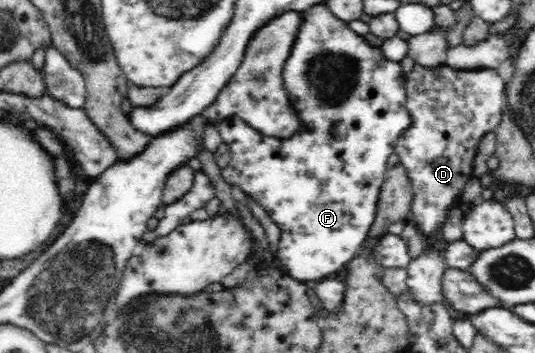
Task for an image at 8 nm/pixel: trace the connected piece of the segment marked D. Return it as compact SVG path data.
M416 65L408 74L406 88L406 110L411 117L410 125L402 131L397 139L395 152L400 162L407 169L411 181L413 197L410 213L414 217L414 226L428 238L433 245L445 245L442 237L442 226L446 222L450 210L460 204L459 197L464 186L475 176L473 161L477 154L478 142L487 133L494 132L501 121L502 106L506 103L505 81L496 70L476 69L459 70L440 65L436 69L428 69Z

